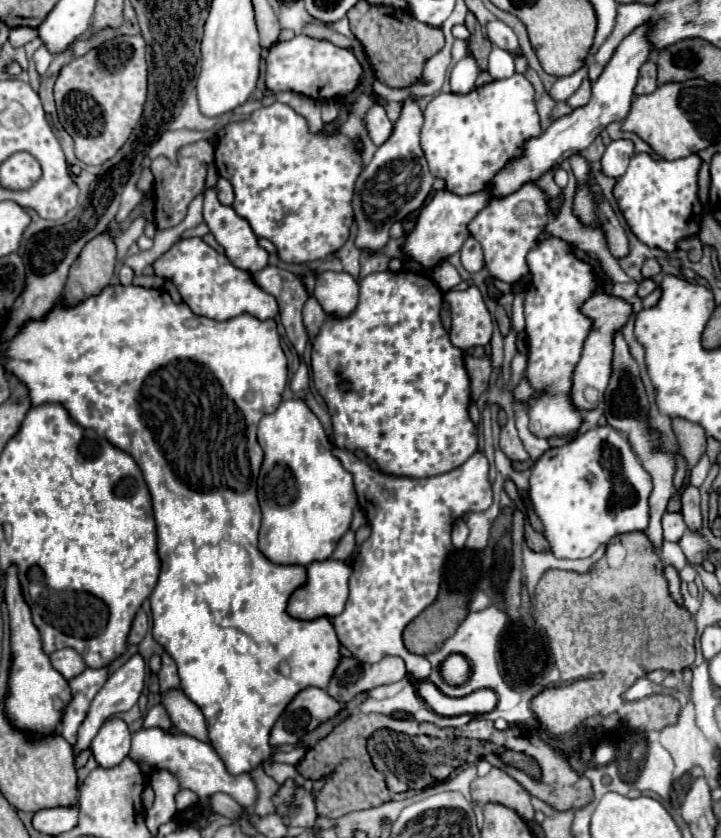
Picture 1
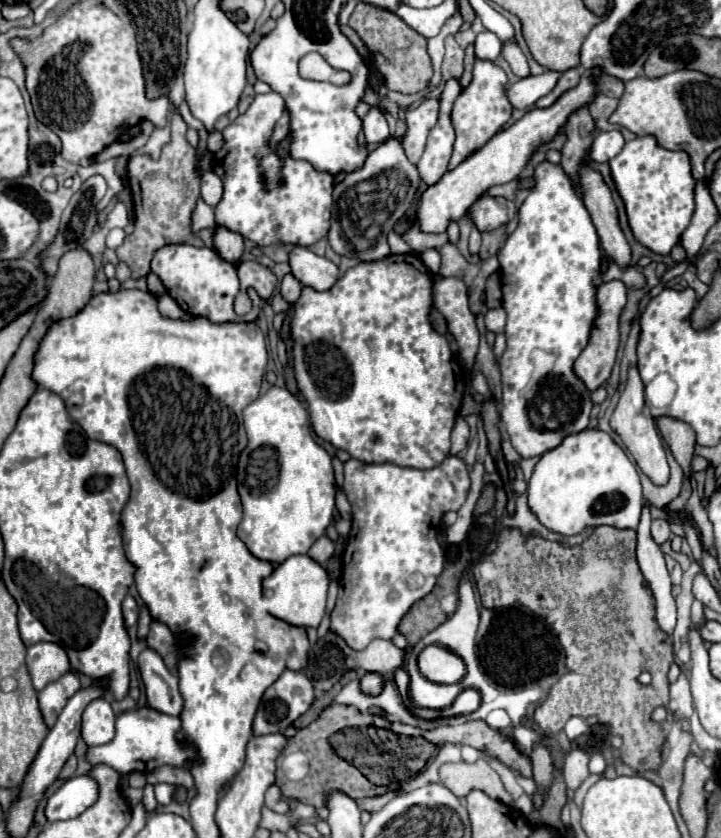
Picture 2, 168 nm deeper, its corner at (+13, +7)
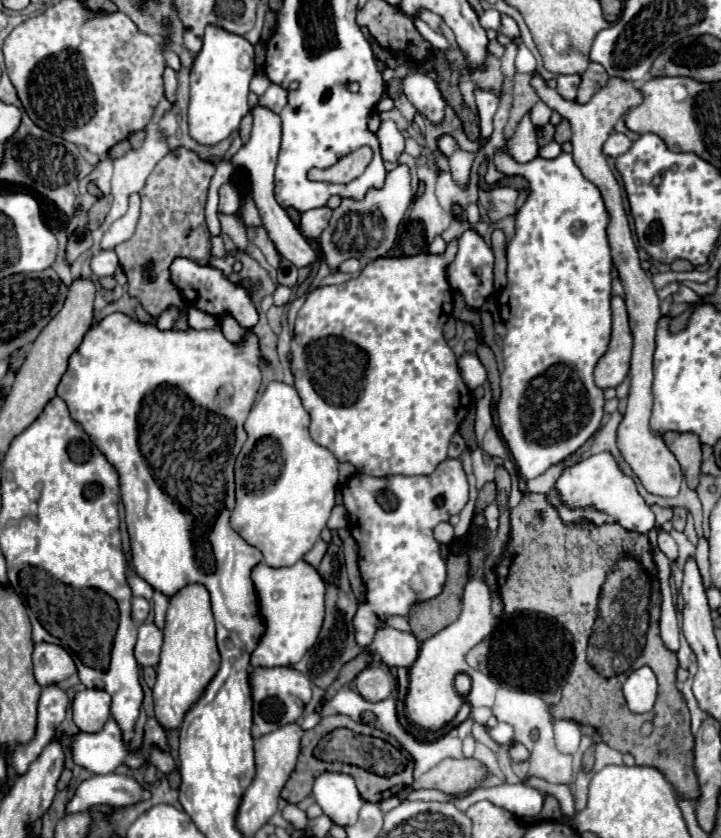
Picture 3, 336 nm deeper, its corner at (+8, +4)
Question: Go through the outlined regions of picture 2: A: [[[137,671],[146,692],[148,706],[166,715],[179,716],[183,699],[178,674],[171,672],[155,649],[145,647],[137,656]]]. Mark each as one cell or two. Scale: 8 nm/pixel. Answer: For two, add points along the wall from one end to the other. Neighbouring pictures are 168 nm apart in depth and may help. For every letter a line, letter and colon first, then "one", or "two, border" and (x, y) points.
A: one

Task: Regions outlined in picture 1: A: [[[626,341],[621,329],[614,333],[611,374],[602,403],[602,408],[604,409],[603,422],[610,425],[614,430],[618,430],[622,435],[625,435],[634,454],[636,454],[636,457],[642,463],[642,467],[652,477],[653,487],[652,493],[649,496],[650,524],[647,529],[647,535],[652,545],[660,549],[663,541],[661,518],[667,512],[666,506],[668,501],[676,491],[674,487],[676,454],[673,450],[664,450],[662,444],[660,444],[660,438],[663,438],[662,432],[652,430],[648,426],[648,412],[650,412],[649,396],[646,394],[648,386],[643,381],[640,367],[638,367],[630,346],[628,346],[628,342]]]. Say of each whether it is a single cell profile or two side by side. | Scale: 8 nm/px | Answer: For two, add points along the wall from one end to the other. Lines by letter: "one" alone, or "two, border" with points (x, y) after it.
A: one

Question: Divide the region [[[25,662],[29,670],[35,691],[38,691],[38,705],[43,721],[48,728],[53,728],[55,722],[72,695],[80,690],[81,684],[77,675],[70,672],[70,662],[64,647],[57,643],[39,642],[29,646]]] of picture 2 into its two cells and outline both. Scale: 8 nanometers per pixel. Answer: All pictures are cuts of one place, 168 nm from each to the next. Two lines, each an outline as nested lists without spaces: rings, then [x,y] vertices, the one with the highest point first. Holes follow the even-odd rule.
[[[39,642],[29,646],[25,662],[35,691],[70,672],[70,662],[64,647],[57,643]]]
[[[68,672],[59,679],[48,683],[43,690],[38,691],[38,705],[43,721],[48,728],[53,728],[55,722],[72,695],[80,690],[81,684],[77,675]]]

